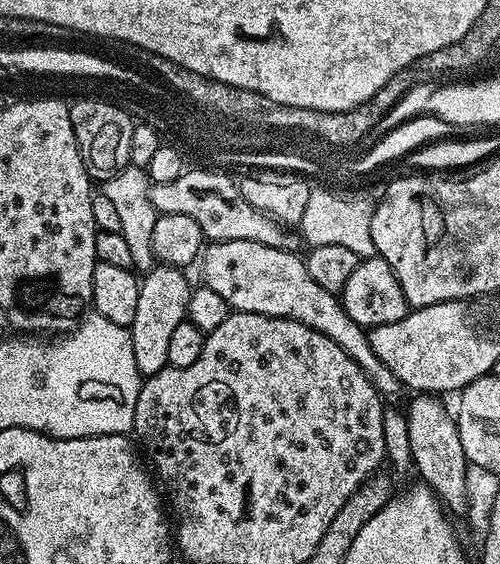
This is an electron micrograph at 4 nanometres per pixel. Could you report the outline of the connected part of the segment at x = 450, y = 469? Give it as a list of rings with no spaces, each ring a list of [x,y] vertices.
[[[416,395],[413,401],[406,408],[408,419],[408,430],[410,431],[410,455],[415,472],[420,472],[419,480],[431,489],[432,494],[440,500],[441,506],[453,518],[460,517],[468,509],[468,472],[470,466],[466,455],[462,451],[462,439],[458,435],[456,418],[451,412],[444,410],[444,405],[439,396],[436,395]]]

